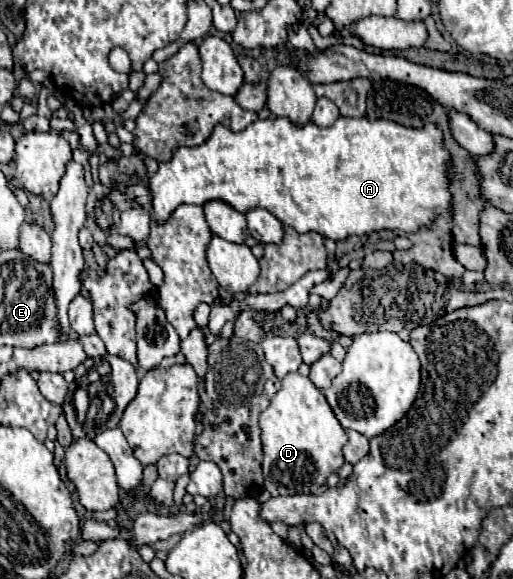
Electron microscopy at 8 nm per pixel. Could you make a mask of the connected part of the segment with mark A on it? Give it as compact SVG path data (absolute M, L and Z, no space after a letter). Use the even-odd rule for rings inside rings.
M270 117L264 121L256 119L238 133L218 125L206 143L198 147L178 147L168 163L160 163L152 179L134 181L152 189L152 219L156 223L164 223L182 203L204 205L206 201L222 199L240 213L264 207L298 233L316 231L328 239L340 241L350 235L382 229L400 229L406 233L430 229L438 215L450 213L452 209L452 193L448 191L450 169L452 157L444 147L442 129L436 123L414 129L388 119L368 121L366 117L340 117L330 127L318 127L312 121L296 125L290 119Z

